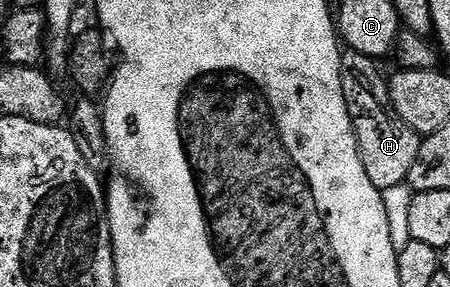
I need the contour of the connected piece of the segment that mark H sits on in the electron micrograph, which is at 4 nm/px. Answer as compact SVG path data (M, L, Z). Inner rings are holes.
M346 49L342 51L342 64L340 65L340 85L344 93L344 101L348 105L348 117L352 121L352 129L356 133L356 145L360 153L360 161L364 161L364 173L368 173L368 181L376 185L383 192L392 189L392 185L407 182L410 170L416 161L416 153L420 153L423 136L417 135L408 124L394 112L390 104L390 88L387 80L382 79L378 72L379 64L375 60Z

